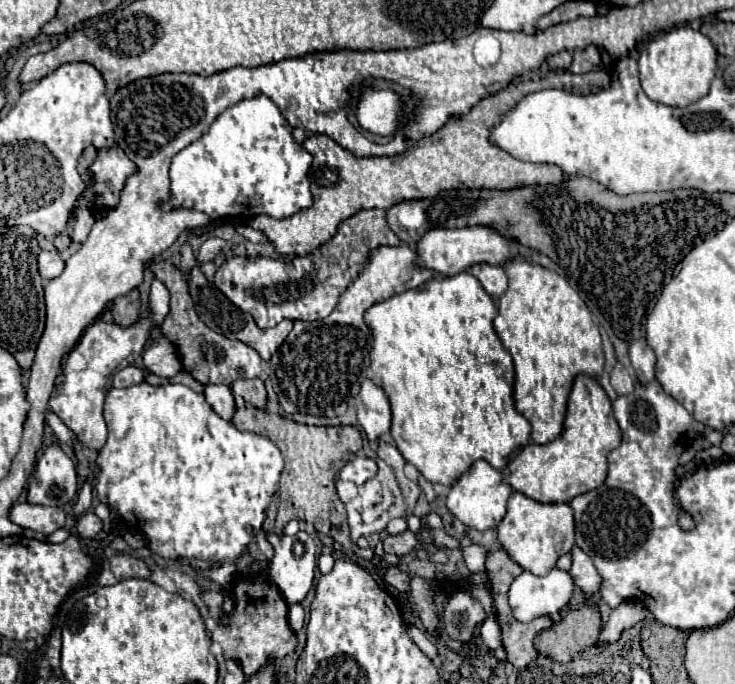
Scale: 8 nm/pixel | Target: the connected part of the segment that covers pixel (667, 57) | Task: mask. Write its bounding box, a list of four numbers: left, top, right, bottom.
[638,25,718,107]

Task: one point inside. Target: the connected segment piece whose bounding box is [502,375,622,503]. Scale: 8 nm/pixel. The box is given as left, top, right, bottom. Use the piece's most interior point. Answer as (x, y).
(575, 462)

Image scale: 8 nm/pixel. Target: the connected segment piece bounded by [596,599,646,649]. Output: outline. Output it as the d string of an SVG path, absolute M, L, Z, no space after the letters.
M624 601L620 603L612 613L610 613L610 619L606 623L606 627L600 631L600 637L598 637L598 643L596 647L598 649L604 649L608 647L610 643L616 643L620 639L620 633L624 629L630 629L632 625L636 625L638 621L642 621L646 617L646 607L640 603L640 601Z

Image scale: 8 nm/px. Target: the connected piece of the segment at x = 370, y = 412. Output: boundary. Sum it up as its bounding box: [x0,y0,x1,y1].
[356,379,390,443]

